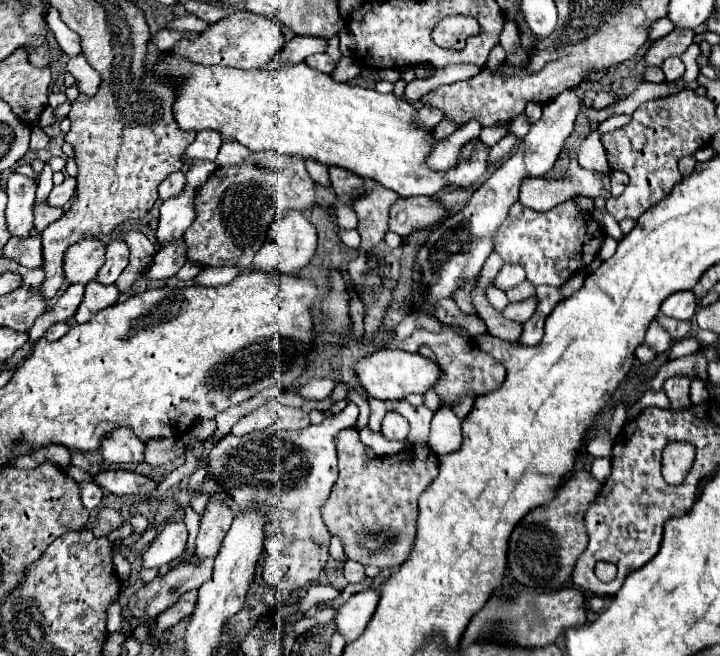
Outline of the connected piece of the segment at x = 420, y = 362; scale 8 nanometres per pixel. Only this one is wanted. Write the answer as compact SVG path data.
M382 348L378 352L362 356L356 362L356 376L360 386L366 390L368 396L378 400L402 400L408 394L424 394L426 390L430 390L432 384L436 384L438 374L440 368L436 368L434 362L422 358L420 354L410 354L404 350Z

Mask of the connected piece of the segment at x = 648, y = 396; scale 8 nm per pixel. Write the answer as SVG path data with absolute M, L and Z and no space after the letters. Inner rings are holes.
M646 390L644 396L628 410L628 420L634 420L642 410L650 408L650 406L658 406L658 408L668 408L668 400L664 396L662 390Z

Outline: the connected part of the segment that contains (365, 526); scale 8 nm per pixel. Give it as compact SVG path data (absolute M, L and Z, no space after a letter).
M356 428L340 432L340 436L336 436L336 446L340 474L328 502L322 508L330 534L342 540L348 560L376 568L400 566L408 558L412 536L416 536L418 498L438 476L438 458L432 456L430 448L412 446L406 446L404 452L394 456L368 458Z

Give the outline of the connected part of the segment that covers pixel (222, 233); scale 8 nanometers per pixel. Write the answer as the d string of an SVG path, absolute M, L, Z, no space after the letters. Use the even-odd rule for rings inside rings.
M294 156L292 164L284 172L266 172L254 164L216 168L214 174L206 180L204 186L200 186L196 194L196 200L194 200L196 218L184 234L184 242L188 248L186 256L190 262L202 264L202 266L238 266L244 270L252 264L254 254L260 250L260 246L266 240L266 232L272 226L272 220L276 220L282 208L304 210L304 208L310 208L312 204L314 204L314 182L308 176L302 158Z

